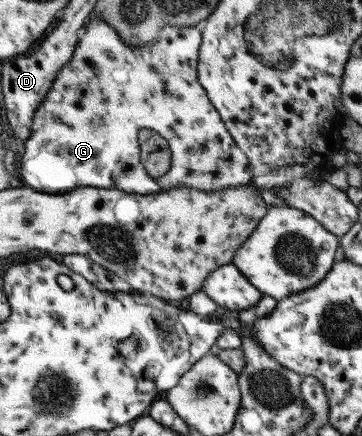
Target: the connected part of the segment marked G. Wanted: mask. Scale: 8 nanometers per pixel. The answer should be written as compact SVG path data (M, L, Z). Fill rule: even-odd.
M99 16L87 21L84 30L80 34L78 43L76 44L73 56L67 65L65 65L54 82L49 86L46 98L42 100L36 116L34 116L32 132L25 140L25 150L22 159L18 162L18 173L25 186L33 188L35 191L48 194L60 194L71 191L78 187L96 187L96 188L118 188L124 190L128 194L154 194L159 191L170 190L170 188L193 188L194 190L201 190L202 192L213 192L213 190L224 190L225 188L234 188L240 185L250 185L253 183L251 166L249 165L248 157L244 151L236 144L233 136L228 132L220 114L214 109L210 103L206 92L203 91L203 86L198 82L198 51L202 45L202 32L201 26L196 27L178 27L178 26L164 26L160 31L160 35L152 45L144 47L132 48L124 45L118 33L112 29L109 24L106 24ZM142 128L150 128L160 132L168 144L172 146L172 168L160 177L152 177L146 174L146 170L140 164L140 146L138 146L138 132Z

